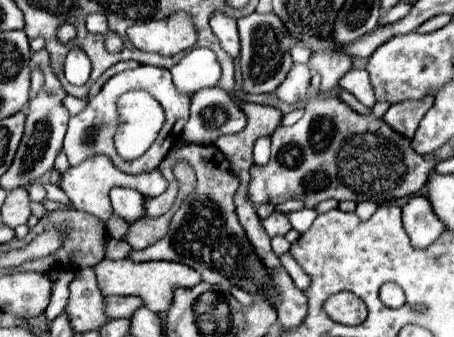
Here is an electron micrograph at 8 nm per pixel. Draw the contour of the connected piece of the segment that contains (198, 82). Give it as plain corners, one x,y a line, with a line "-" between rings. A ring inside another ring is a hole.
190,49
180,63
170,67
174,85
182,93
194,93
204,87
216,87
220,81
220,63
210,49

